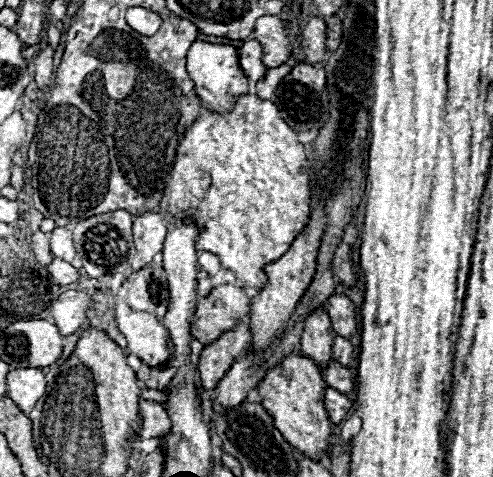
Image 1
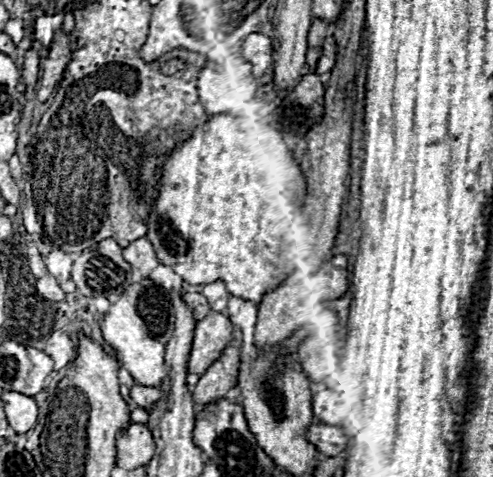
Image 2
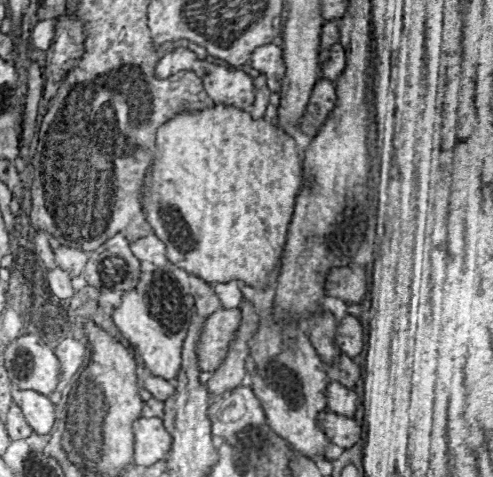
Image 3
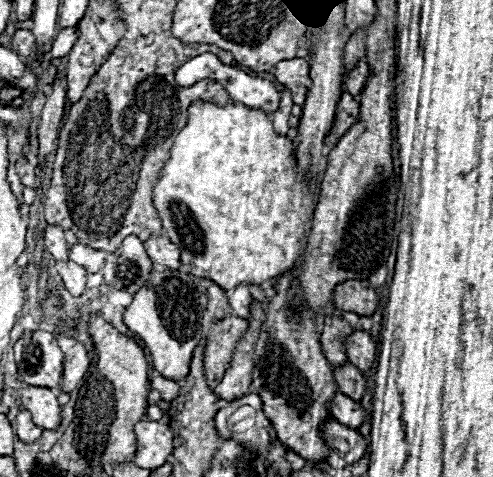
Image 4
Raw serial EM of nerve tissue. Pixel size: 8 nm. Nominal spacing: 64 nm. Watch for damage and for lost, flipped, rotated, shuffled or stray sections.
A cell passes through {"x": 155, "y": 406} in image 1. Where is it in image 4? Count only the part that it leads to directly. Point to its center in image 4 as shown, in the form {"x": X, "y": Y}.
{"x": 154, "y": 440}

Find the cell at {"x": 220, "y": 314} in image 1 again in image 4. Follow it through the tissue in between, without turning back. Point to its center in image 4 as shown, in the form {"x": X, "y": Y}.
{"x": 222, "y": 342}

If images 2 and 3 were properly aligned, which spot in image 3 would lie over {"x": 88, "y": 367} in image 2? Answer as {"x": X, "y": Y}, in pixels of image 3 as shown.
{"x": 106, "y": 367}

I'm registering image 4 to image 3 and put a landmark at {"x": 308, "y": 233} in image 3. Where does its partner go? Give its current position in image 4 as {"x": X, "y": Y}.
{"x": 326, "y": 247}

